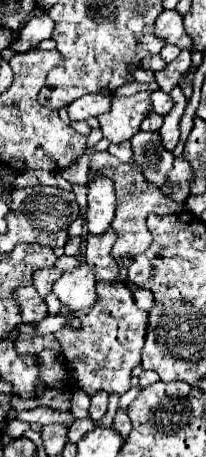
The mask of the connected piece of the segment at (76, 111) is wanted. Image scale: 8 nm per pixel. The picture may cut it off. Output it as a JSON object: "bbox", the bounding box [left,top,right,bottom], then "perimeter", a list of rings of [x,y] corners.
{"bbox":[69,94,111,120],"perimeter":[[[87,94],[87,96],[81,96],[69,104],[69,118],[71,120],[85,120],[87,116],[105,114],[109,108],[111,108],[111,96]]]}

